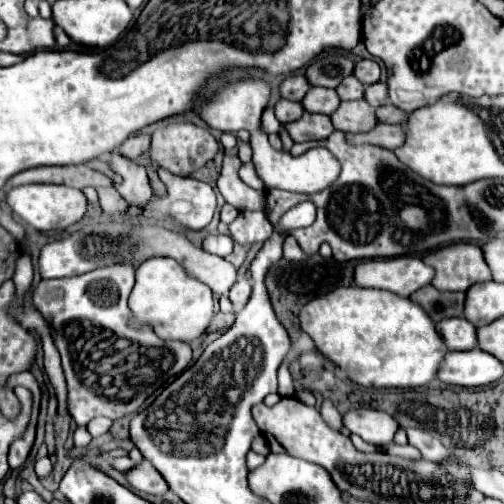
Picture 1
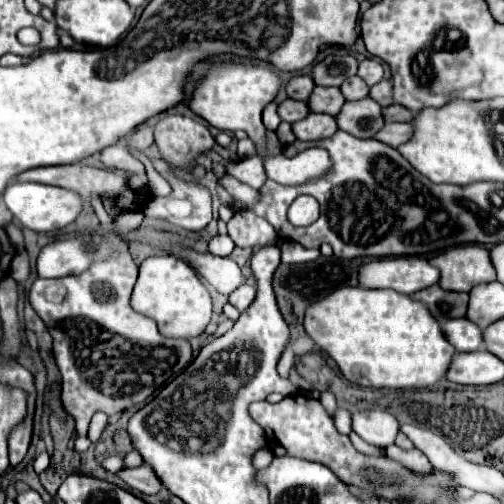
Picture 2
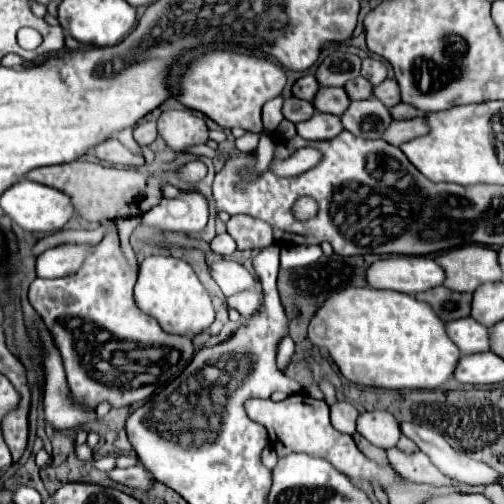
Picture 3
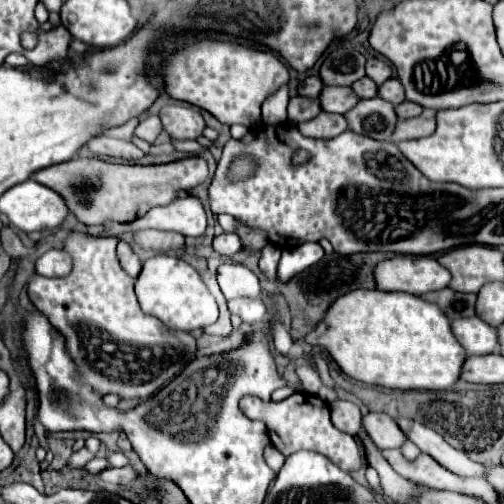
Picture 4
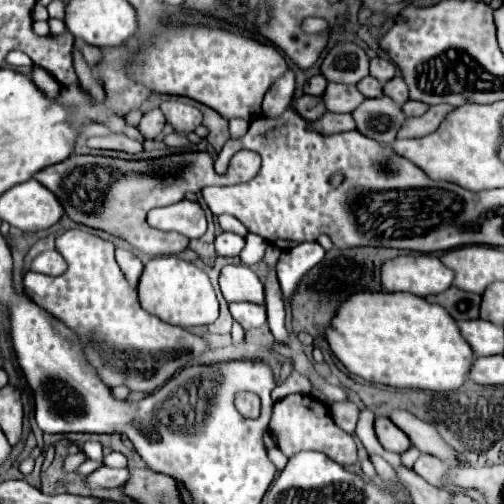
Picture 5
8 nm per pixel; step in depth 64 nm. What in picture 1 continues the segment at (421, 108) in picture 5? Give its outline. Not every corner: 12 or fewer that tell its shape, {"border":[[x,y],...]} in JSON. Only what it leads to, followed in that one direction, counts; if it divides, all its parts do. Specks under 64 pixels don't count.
{"border":[[392,104],[380,106],[376,118],[382,124],[402,124],[408,114]]}

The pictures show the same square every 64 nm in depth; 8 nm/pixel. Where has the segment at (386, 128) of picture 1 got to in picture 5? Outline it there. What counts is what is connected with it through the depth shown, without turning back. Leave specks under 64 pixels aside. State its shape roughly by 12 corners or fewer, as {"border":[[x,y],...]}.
{"border":[[430,106],[424,116],[408,118],[398,138],[432,134],[454,108]]}

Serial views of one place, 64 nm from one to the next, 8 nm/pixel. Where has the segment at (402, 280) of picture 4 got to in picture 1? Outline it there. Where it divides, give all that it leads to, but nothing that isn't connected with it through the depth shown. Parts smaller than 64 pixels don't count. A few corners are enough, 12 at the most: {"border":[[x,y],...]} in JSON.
{"border":[[414,256],[378,258],[354,268],[354,284],[410,296],[434,268]]}

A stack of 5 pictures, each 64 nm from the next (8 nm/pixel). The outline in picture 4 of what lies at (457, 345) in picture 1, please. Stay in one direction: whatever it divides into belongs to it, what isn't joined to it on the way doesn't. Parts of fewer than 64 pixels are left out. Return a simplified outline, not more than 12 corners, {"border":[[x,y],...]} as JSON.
{"border":[[478,316],[454,320],[452,334],[468,356],[500,350],[496,328]]}

